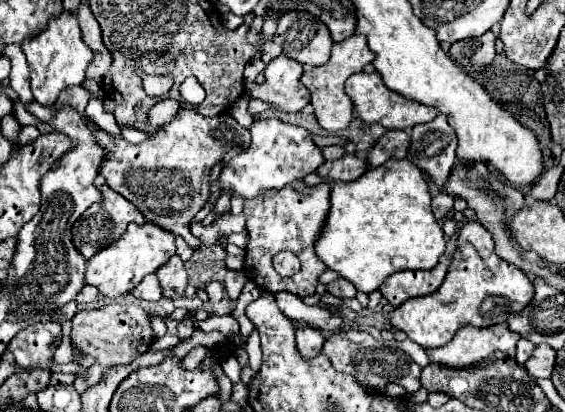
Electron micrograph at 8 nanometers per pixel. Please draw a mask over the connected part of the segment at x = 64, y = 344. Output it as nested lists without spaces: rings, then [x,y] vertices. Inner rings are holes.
[[[64,321],[64,328],[62,328],[62,341],[54,352],[54,361],[57,364],[77,363],[83,367],[90,367],[96,363],[96,360],[86,355],[76,355],[71,346],[70,333],[72,329],[72,321]]]

